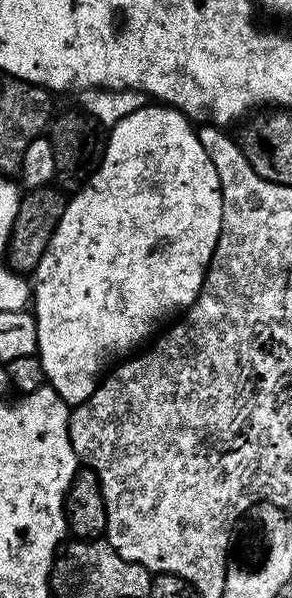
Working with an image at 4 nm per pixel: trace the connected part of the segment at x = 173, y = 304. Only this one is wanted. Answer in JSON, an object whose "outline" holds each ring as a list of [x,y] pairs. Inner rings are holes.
{"outline":[[[146,107],[135,111],[131,115],[127,115],[127,119],[123,119],[118,125],[112,126],[110,133],[113,134],[109,137],[109,146],[106,149],[104,146],[103,156],[100,158],[93,176],[74,196],[78,197],[74,201],[72,198],[66,204],[63,219],[59,223],[35,274],[37,285],[35,281],[31,289],[31,312],[37,318],[38,325],[36,356],[45,372],[48,388],[54,389],[70,407],[82,405],[87,403],[87,399],[91,399],[91,395],[96,391],[106,372],[105,364],[108,361],[117,363],[136,354],[142,346],[154,340],[155,334],[158,332],[158,330],[156,331],[157,324],[160,321],[184,314],[201,298],[201,288],[209,273],[209,264],[213,262],[213,256],[223,231],[223,195],[219,183],[219,171],[215,171],[215,163],[211,163],[211,155],[207,155],[207,151],[203,151],[200,132],[195,128],[194,122],[190,121],[188,117],[184,117],[178,109],[153,108],[157,109]]]}

